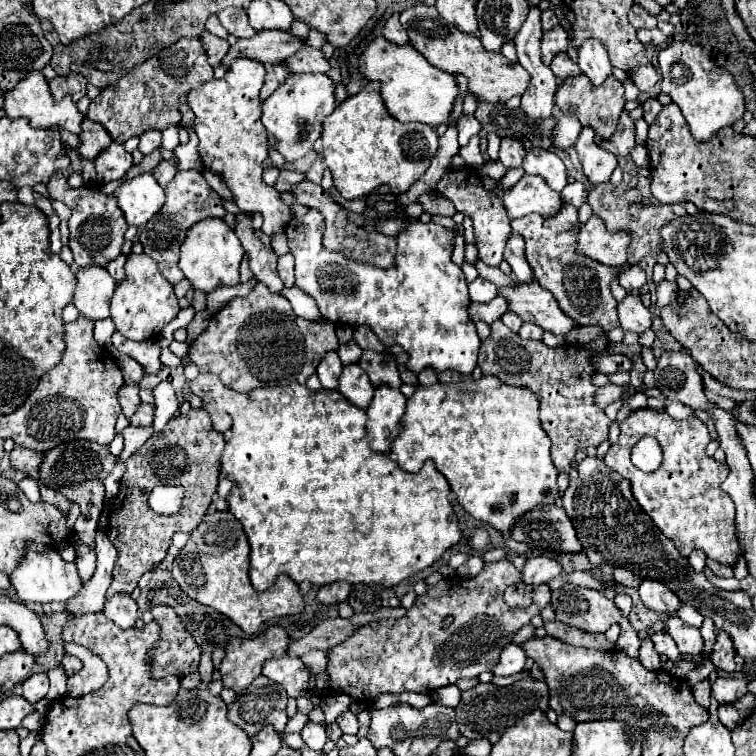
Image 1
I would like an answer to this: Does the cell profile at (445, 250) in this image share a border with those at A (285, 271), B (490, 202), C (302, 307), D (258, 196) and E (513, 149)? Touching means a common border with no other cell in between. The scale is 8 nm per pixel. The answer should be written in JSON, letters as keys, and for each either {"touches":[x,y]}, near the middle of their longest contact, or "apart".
{"A":{"touches":[293,268]},"B":"apart","C":{"touches":[310,297]},"D":{"touches":[287,223]},"E":"apart"}

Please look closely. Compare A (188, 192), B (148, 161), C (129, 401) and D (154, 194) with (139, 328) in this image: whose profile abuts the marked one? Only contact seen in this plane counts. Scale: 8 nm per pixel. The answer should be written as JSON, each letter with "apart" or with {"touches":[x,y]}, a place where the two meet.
{"A":{"touches":[158,268]},"B":"apart","C":"apart","D":"apart"}

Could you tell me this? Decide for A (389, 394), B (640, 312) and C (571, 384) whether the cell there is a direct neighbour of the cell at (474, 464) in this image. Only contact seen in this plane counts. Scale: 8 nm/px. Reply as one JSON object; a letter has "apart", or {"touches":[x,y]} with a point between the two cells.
{"A":{"touches":[401,426]},"B":"apart","C":{"touches":[539,413]}}

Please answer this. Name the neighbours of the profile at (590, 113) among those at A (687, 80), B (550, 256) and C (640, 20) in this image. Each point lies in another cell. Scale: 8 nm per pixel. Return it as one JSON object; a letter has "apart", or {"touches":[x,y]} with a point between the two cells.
{"A":"apart","B":"apart","C":"apart"}

